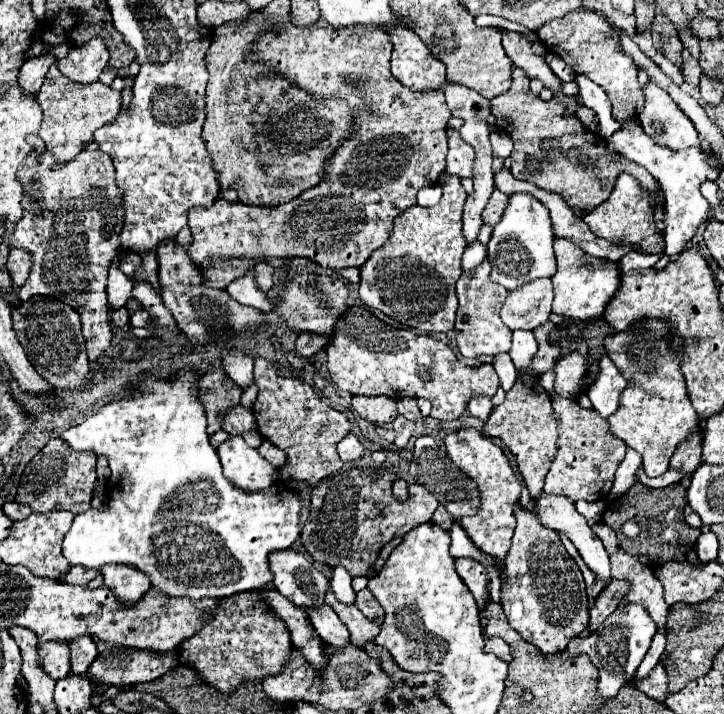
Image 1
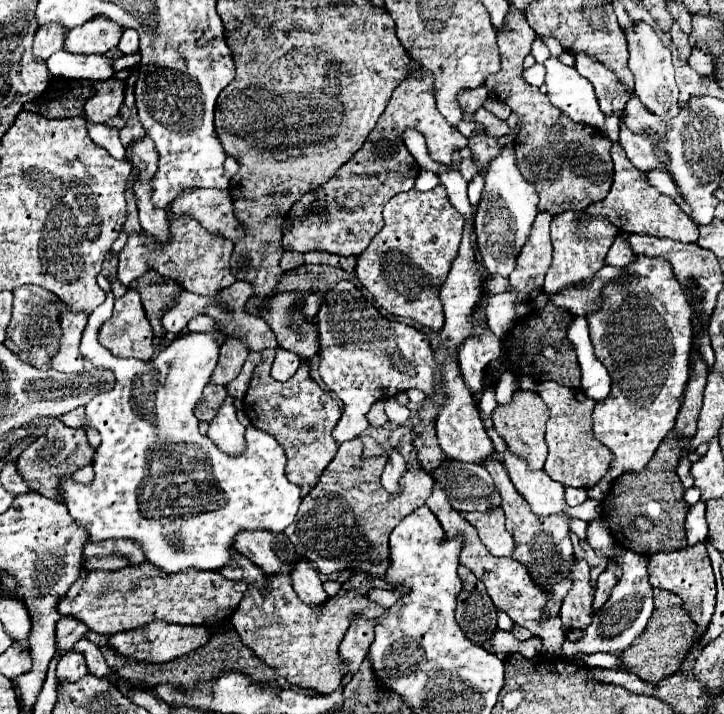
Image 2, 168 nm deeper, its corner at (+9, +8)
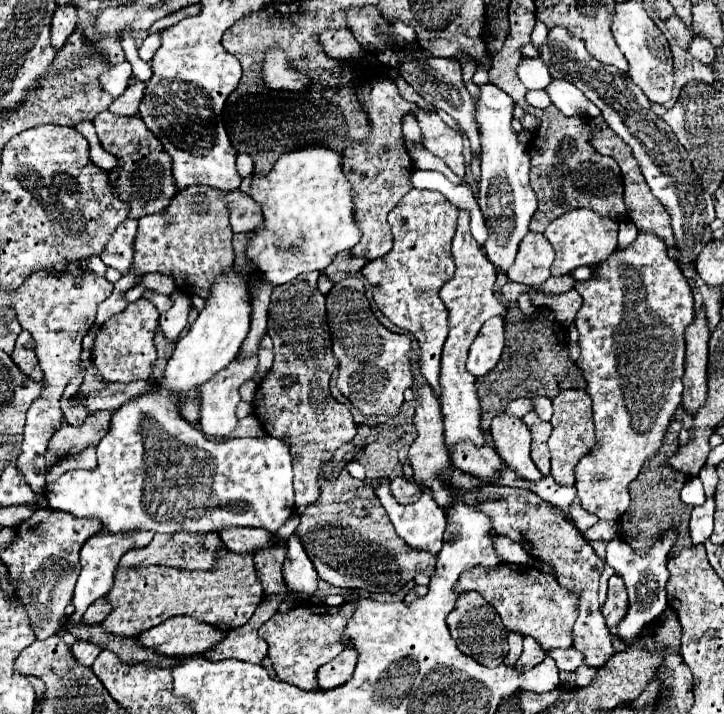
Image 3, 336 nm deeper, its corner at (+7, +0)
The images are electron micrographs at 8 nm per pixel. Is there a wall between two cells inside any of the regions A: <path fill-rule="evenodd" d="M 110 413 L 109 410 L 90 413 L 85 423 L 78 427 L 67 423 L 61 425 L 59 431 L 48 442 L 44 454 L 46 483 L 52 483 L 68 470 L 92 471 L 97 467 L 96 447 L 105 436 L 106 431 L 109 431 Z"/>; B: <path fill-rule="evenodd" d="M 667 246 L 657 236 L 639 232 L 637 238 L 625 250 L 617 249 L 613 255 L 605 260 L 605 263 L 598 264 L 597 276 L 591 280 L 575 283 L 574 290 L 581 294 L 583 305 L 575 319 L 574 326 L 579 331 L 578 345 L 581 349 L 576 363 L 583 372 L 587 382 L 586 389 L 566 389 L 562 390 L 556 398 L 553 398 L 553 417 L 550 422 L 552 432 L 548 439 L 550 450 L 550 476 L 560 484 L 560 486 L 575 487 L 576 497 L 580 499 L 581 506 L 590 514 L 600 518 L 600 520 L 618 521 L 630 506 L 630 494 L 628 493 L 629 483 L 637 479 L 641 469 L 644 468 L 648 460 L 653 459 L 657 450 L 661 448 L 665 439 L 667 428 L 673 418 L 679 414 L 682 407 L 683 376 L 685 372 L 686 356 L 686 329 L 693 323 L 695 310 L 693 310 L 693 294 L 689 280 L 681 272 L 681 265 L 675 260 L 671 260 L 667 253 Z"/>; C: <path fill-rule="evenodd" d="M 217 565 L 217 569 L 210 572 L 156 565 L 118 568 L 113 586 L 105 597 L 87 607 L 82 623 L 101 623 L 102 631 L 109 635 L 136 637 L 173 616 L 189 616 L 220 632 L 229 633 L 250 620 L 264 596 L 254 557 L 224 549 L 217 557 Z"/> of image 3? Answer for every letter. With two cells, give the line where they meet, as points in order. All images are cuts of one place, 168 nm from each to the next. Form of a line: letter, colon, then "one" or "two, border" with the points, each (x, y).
A: two, border (95, 447), (92, 444), (74, 456), (69, 455), (61, 458), (46, 472)
B: two, border (586, 389), (591, 400), (591, 418), (595, 445), (574, 467), (575, 486)
C: two, border (105, 597), (104, 599), (109, 606), (109, 610), (99, 622)

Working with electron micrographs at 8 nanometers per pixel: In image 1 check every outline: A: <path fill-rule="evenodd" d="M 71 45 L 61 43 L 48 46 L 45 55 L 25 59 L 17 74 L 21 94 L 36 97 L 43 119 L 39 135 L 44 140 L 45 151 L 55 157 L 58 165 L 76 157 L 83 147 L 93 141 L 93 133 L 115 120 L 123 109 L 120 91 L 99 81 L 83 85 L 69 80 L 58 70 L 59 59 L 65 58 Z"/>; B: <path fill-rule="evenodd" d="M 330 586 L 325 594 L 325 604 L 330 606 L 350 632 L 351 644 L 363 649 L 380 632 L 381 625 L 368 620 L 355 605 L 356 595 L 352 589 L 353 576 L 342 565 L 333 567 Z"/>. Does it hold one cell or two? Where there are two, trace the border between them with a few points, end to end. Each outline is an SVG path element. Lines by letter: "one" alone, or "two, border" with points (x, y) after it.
A: two, border (45, 55), (47, 54), (53, 61), (45, 73), (36, 96)
B: two, border (330, 586), (331, 591), (344, 603), (354, 603)

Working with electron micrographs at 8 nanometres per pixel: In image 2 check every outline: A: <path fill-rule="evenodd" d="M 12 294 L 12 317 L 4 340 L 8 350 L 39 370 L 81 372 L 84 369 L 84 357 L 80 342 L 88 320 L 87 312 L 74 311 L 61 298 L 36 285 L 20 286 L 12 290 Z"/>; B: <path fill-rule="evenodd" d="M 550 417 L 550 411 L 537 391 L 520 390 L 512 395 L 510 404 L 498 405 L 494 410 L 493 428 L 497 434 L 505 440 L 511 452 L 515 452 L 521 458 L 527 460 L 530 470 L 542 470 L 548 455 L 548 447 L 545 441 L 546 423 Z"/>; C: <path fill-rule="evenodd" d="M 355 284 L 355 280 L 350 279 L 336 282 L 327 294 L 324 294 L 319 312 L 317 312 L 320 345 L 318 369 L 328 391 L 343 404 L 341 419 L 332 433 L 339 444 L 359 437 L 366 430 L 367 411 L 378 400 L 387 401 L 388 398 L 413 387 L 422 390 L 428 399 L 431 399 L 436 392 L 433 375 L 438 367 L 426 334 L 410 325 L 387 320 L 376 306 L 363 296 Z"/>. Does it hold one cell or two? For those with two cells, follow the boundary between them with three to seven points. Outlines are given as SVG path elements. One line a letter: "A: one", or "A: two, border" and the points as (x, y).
A: two, border (55, 296), (53, 305), (58, 314), (61, 332), (58, 349), (49, 360), (51, 368)
B: one
C: one

